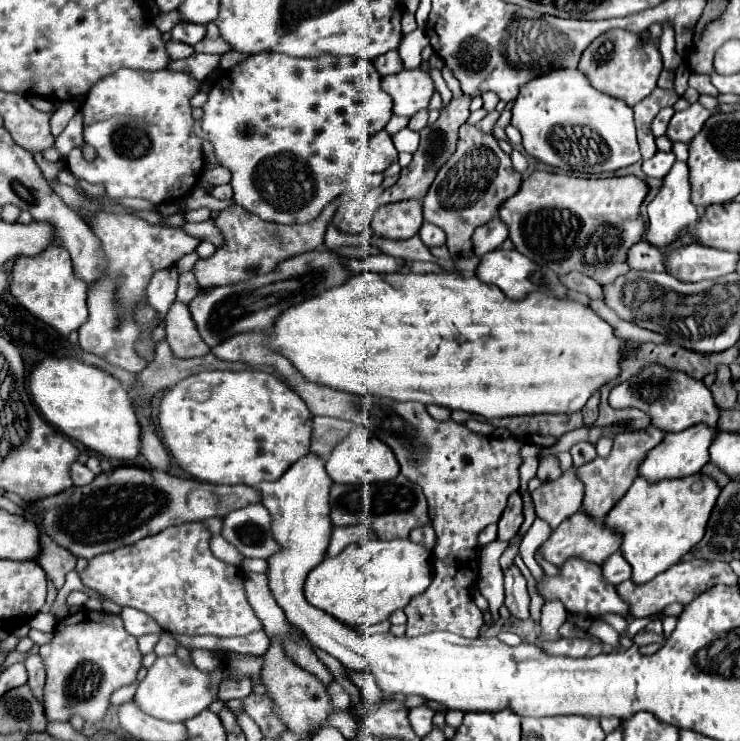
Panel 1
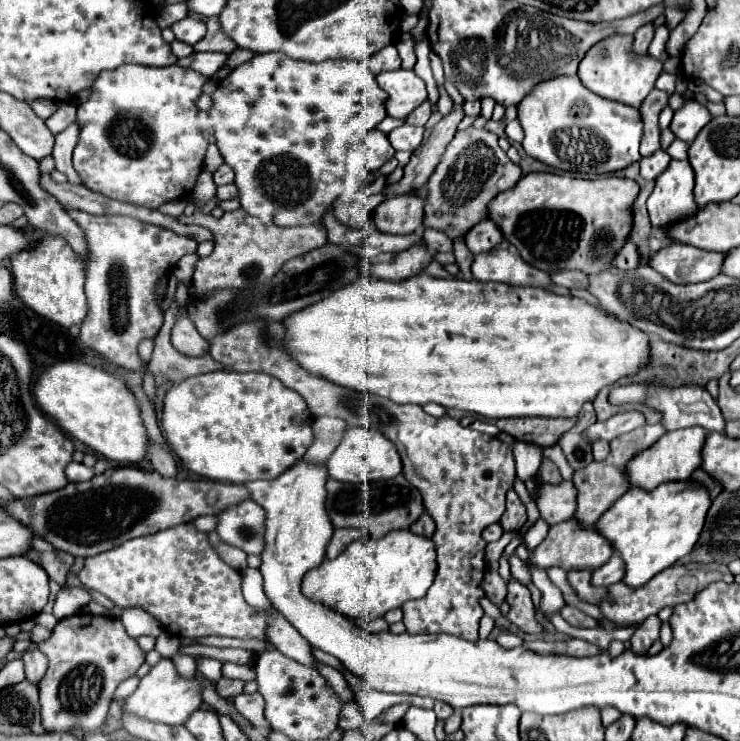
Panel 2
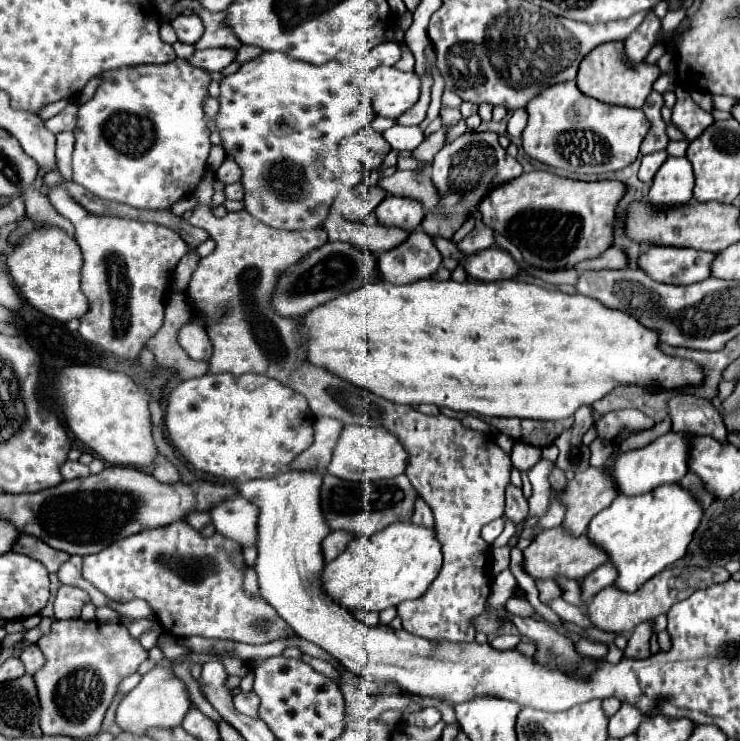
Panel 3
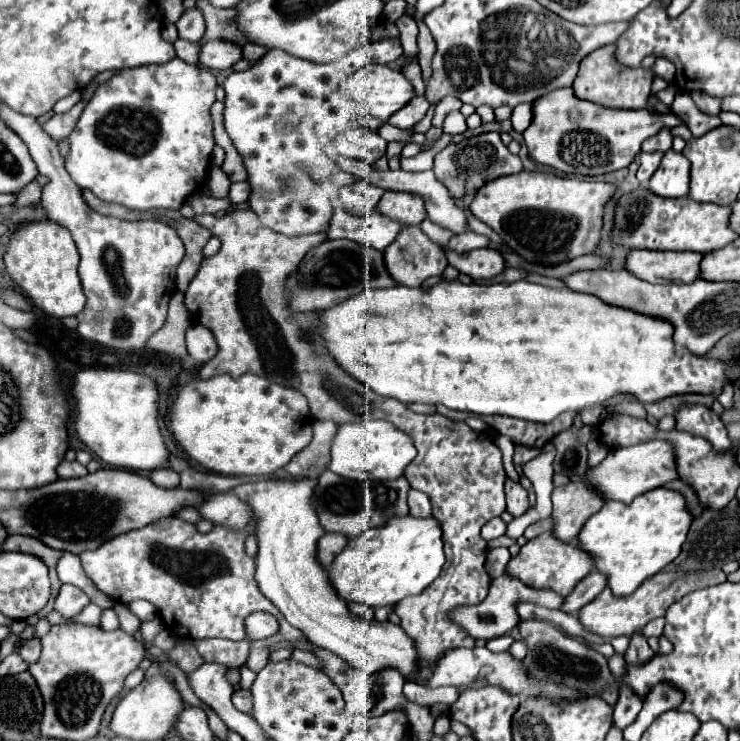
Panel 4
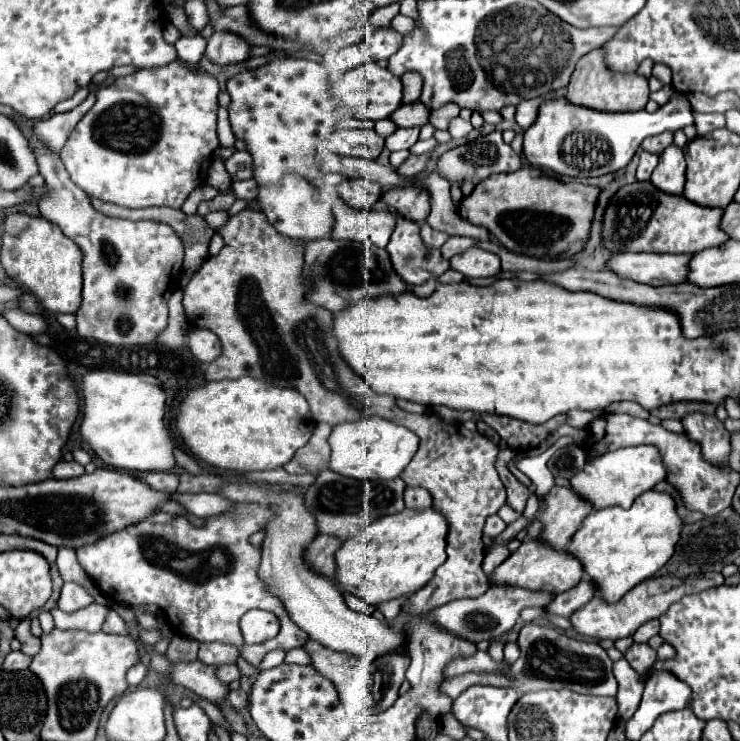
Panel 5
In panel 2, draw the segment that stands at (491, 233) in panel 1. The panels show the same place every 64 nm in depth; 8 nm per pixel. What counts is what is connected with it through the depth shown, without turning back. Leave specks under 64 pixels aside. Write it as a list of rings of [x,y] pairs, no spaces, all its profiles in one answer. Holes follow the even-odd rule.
[[[482,220],[480,224],[476,224],[464,238],[466,246],[470,248],[472,254],[482,254],[488,252],[492,248],[496,248],[502,242],[502,232],[500,228],[492,222],[492,220]]]

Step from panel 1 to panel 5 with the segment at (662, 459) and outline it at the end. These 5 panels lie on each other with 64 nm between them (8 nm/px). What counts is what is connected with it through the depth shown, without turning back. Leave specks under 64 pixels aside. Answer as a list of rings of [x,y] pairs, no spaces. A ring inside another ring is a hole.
[[[630,446],[618,448],[614,452],[602,454],[594,460],[594,464],[586,464],[584,470],[572,478],[572,488],[596,508],[606,506],[622,506],[628,508],[636,496],[646,490],[652,490],[658,482],[666,480],[666,466],[660,458],[656,446]]]

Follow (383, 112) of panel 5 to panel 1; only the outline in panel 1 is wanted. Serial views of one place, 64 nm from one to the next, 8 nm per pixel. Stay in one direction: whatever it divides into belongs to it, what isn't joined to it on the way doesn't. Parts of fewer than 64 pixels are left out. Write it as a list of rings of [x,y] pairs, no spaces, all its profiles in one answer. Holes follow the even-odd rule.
[[[422,68],[402,70],[400,74],[384,76],[382,88],[394,100],[394,114],[412,118],[416,112],[428,108],[432,94],[436,92],[434,80]]]

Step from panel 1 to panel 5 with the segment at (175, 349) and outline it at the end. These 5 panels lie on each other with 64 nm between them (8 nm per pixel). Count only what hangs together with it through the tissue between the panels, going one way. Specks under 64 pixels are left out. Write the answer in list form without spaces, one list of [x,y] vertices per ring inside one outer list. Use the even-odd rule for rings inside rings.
[[[192,326],[188,330],[188,348],[194,354],[194,358],[204,364],[208,364],[216,356],[220,356],[220,350],[222,350],[216,334],[212,334],[210,330],[204,330],[204,328],[196,328],[196,326]]]

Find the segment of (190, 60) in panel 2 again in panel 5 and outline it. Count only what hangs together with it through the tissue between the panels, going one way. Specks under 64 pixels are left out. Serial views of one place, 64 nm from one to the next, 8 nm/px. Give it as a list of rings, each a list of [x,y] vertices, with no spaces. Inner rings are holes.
[[[214,32],[208,38],[208,46],[204,52],[204,58],[220,66],[244,62],[248,56],[250,56],[250,46],[240,36],[228,32]]]

